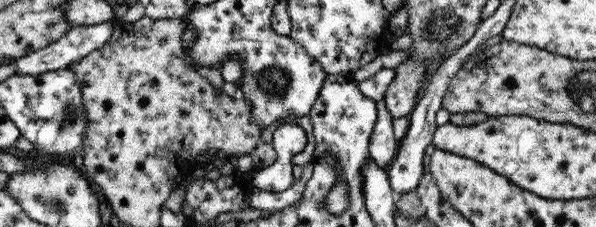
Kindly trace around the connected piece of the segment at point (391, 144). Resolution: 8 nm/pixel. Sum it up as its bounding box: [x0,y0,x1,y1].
[370,99,399,169]

